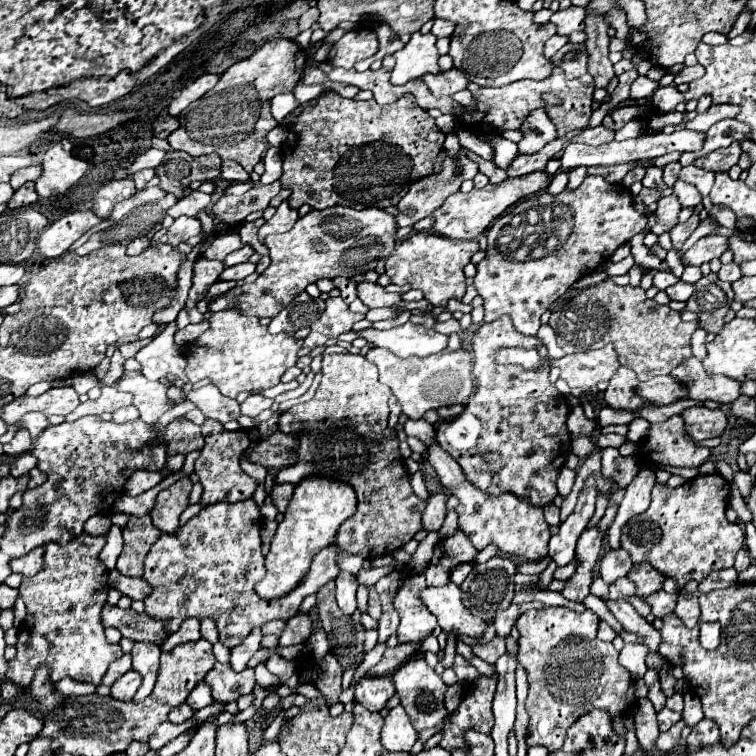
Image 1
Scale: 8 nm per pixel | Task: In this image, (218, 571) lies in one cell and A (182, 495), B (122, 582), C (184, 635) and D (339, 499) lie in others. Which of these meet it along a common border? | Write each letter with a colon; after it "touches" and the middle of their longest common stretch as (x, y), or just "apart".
A: touches (172, 532)
B: touches (149, 586)
C: touches (183, 621)
D: touches (291, 589)

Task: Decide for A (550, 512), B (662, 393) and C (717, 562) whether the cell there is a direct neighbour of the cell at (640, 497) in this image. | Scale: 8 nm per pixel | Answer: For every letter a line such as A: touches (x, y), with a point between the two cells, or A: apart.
A: apart
B: apart
C: touches (635, 515)

